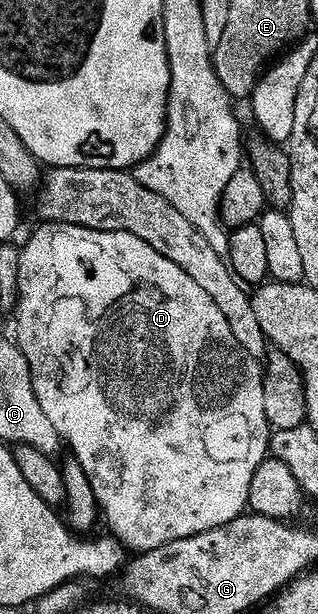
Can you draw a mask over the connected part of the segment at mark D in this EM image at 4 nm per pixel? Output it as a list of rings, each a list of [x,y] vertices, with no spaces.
[[[46,221],[41,224],[43,227],[31,237],[20,251],[20,273],[18,274],[18,305],[16,308],[16,316],[18,315],[18,335],[16,334],[16,342],[18,347],[24,353],[24,357],[30,362],[30,379],[34,383],[34,392],[40,401],[40,409],[44,409],[44,413],[48,416],[48,421],[52,421],[56,433],[62,438],[63,444],[70,447],[69,454],[77,459],[78,463],[84,469],[84,473],[88,477],[88,481],[92,485],[92,493],[96,493],[96,501],[98,502],[101,514],[104,516],[104,523],[110,526],[109,534],[117,539],[127,552],[145,553],[147,551],[155,551],[164,545],[168,545],[172,541],[180,541],[188,537],[196,537],[200,533],[208,533],[212,529],[220,529],[224,525],[228,525],[232,521],[236,521],[241,515],[247,514],[249,503],[249,490],[252,487],[253,475],[260,465],[268,458],[270,449],[270,437],[272,428],[268,417],[264,417],[264,385],[262,384],[263,368],[260,366],[259,360],[253,355],[248,354],[240,345],[240,341],[236,341],[235,335],[232,333],[228,321],[224,318],[224,313],[220,313],[216,301],[212,301],[212,297],[208,297],[208,293],[204,293],[204,289],[200,289],[200,285],[196,285],[196,281],[192,281],[192,277],[188,277],[188,273],[184,273],[184,269],[180,269],[180,265],[172,265],[172,261],[168,261],[168,257],[160,257],[160,253],[156,253],[156,249],[152,249],[152,245],[144,245],[144,241],[140,241],[140,237],[132,237],[132,233],[116,233],[115,231],[97,231],[96,229],[88,229],[80,225],[68,225],[67,223],[56,223]]]

